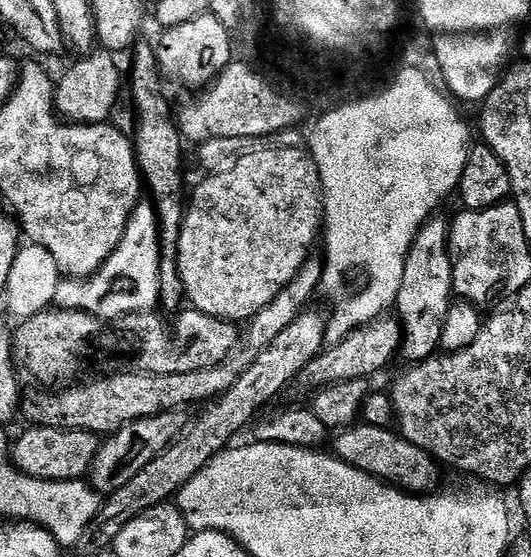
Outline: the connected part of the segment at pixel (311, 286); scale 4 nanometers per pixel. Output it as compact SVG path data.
M311 258L306 260L304 266L298 271L298 277L267 308L260 310L249 321L248 327L250 329L247 332L245 329L244 347L241 351L231 356L230 359L225 360L220 366L214 366L208 370L192 370L188 374L164 374L161 371L157 374L147 374L133 370L119 371L117 374L106 374L101 377L103 380L94 380L87 388L70 388L67 392L60 393L59 396L44 397L38 404L38 416L42 419L39 421L47 428L79 428L82 432L113 434L137 420L159 416L165 412L186 410L189 409L189 404L203 403L202 405L205 405L207 402L213 401L228 391L236 382L236 378L240 378L240 374L244 374L244 370L248 370L248 366L258 357L260 350L267 348L281 332L288 326L292 326L292 322L297 316L302 315L304 309L309 305L306 303L313 298L314 291L316 293L319 291L323 267L324 264L321 259Z

